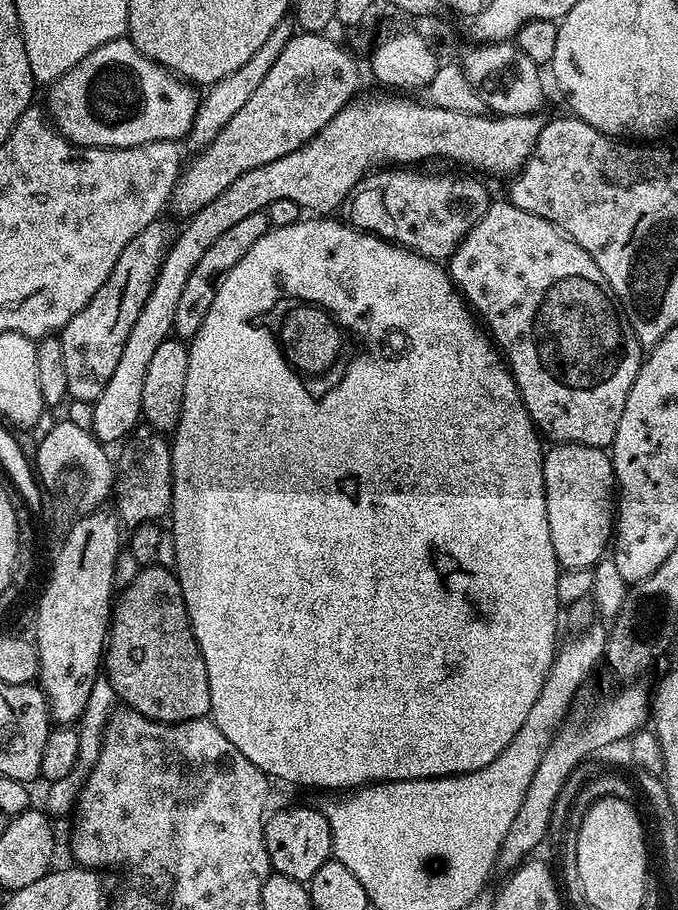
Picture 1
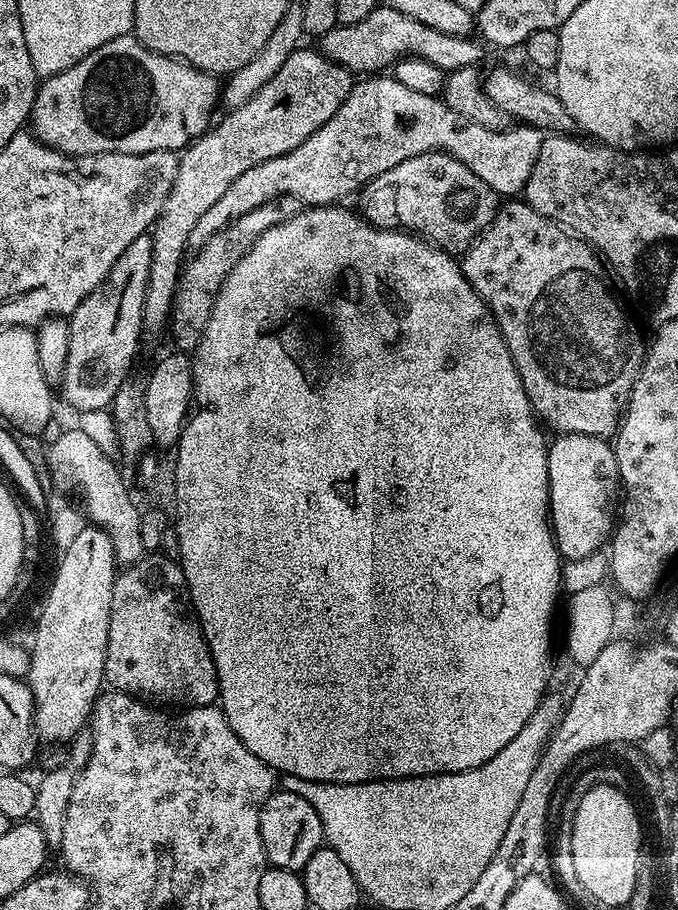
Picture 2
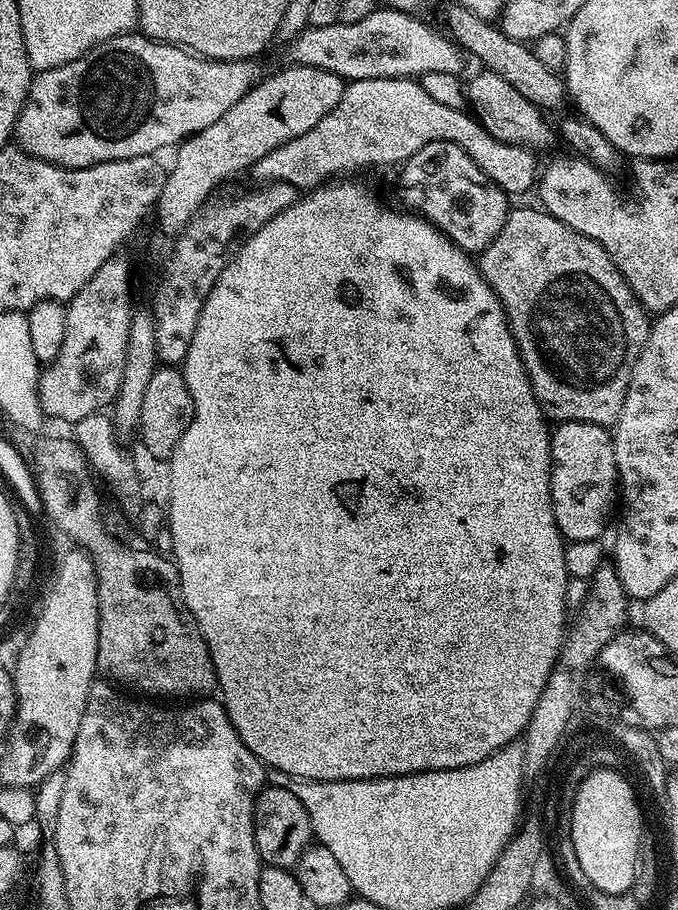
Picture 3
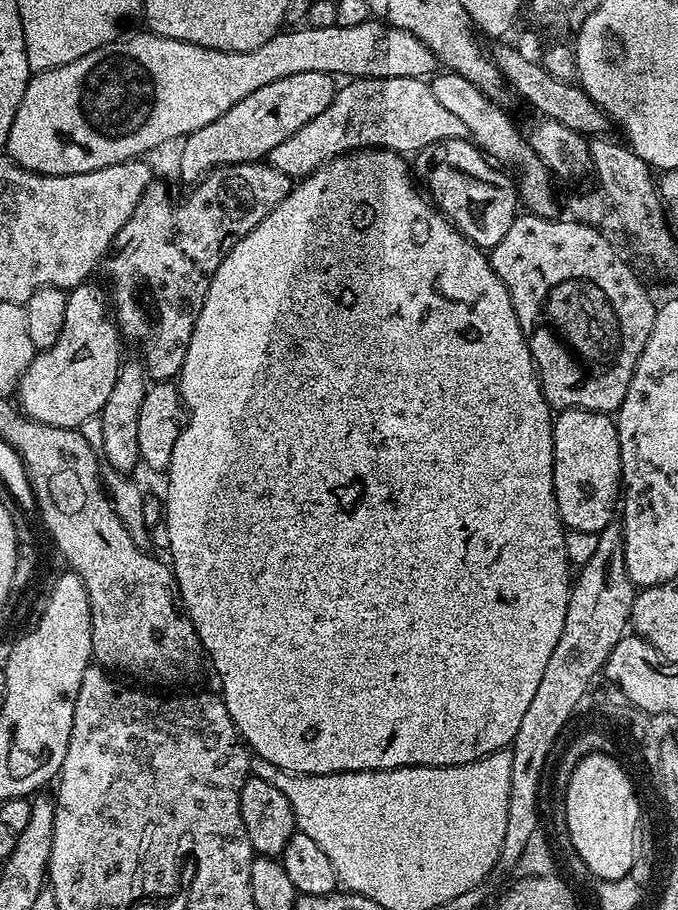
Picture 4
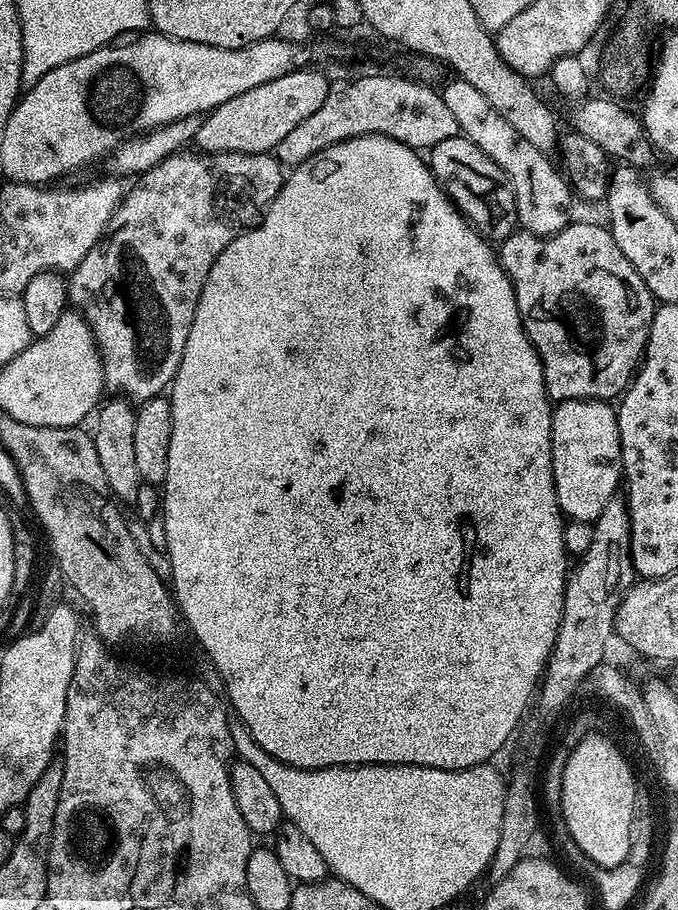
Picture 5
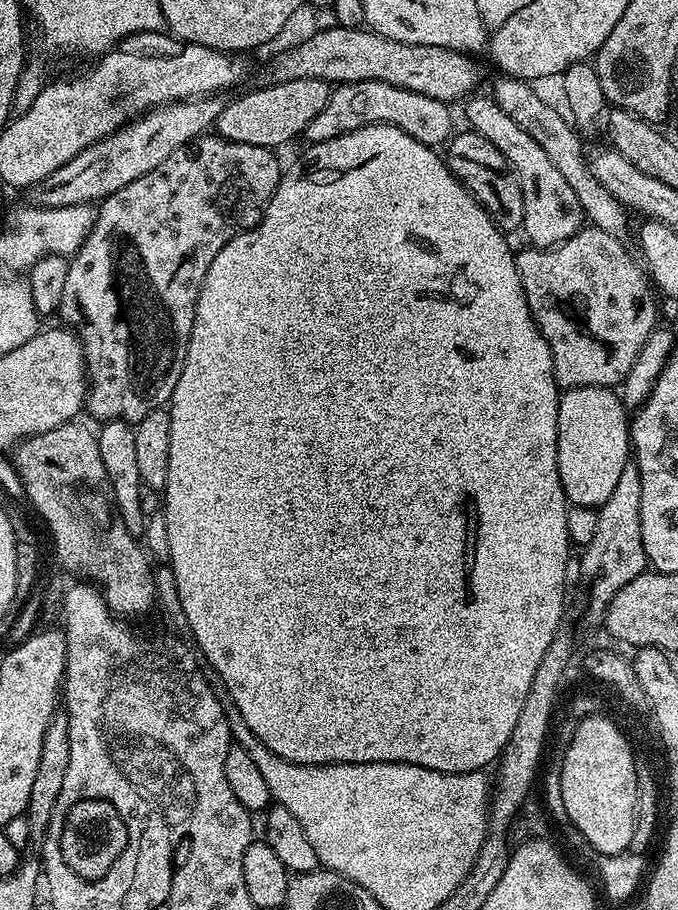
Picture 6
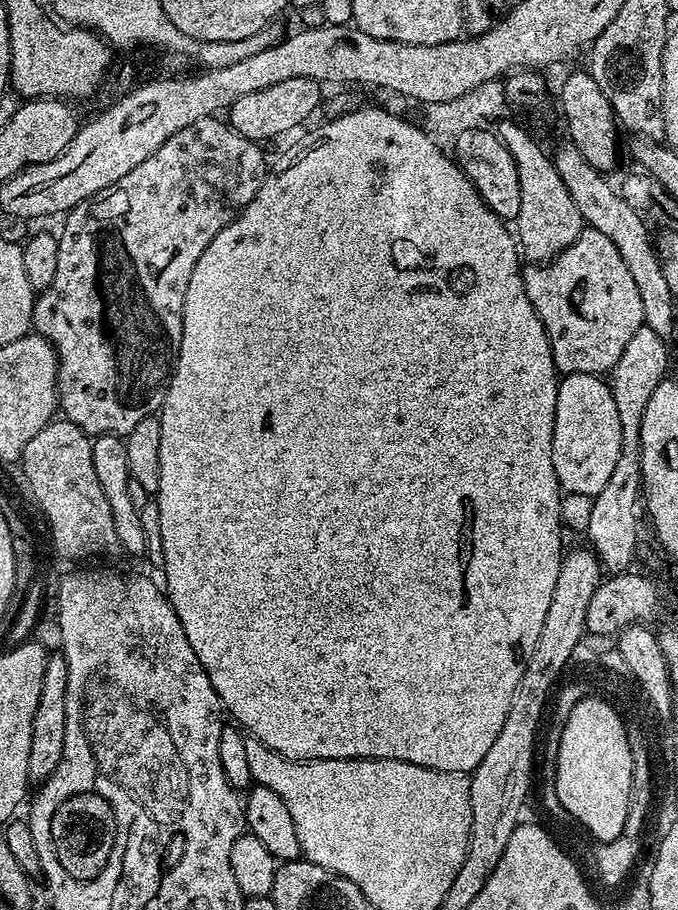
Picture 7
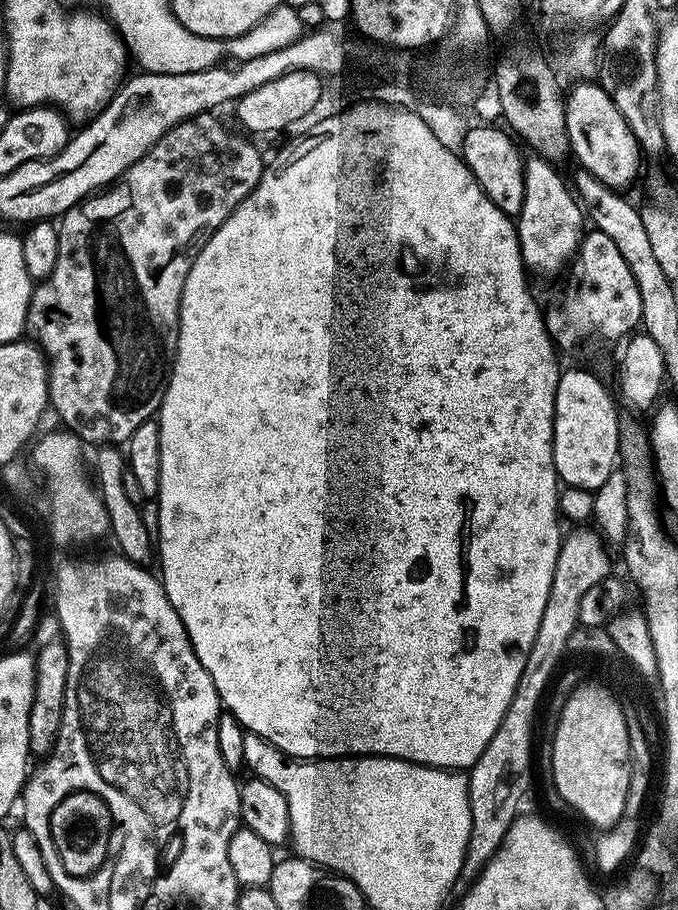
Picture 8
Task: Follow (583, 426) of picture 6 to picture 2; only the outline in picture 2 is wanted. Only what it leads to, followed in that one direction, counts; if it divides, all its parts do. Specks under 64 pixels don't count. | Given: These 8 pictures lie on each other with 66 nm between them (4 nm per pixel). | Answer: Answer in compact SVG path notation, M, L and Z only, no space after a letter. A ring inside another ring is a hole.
M565 432L557 435L555 439L556 441L553 439L548 446L548 510L552 522L552 537L556 539L556 549L567 561L597 552L609 543L614 531L612 503L615 500L617 503L622 485L616 449L605 437Z

